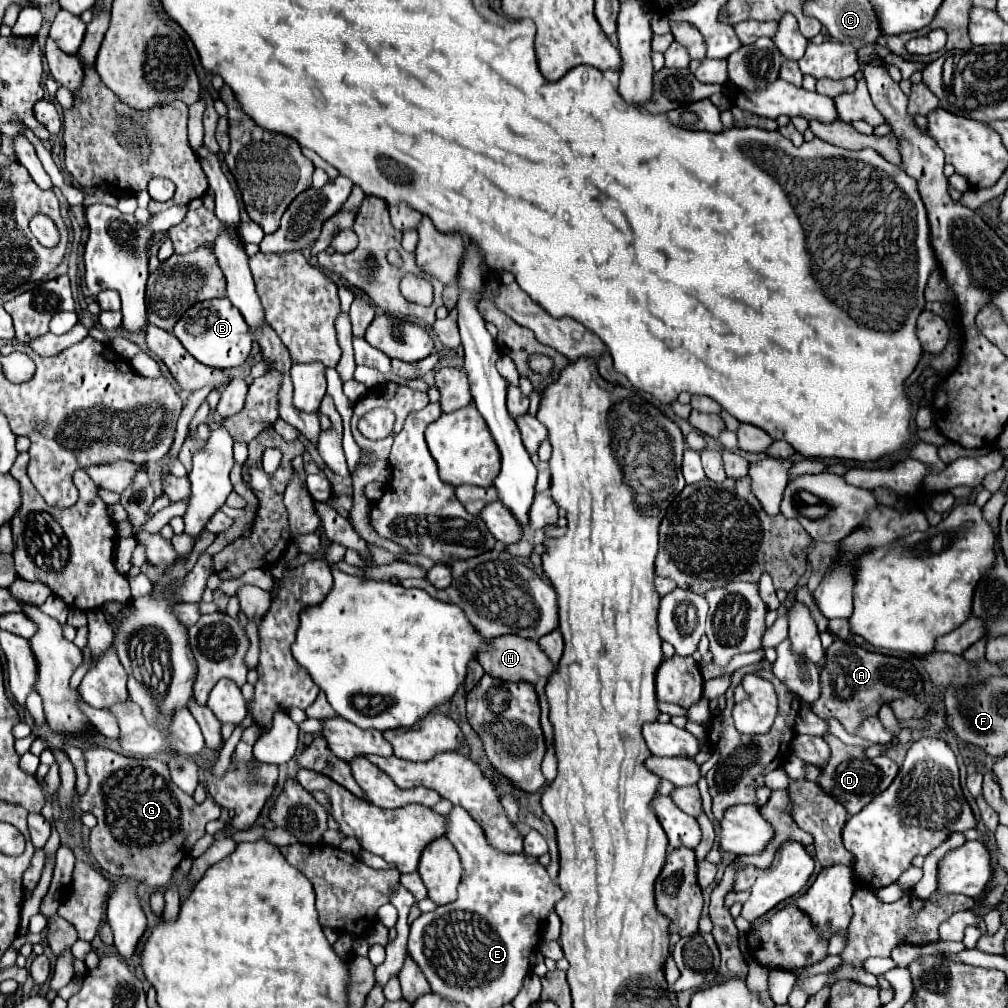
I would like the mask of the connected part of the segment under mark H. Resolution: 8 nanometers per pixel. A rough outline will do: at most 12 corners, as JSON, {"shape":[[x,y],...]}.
{"shape":[[514,634],[488,640],[484,672],[544,694],[556,670],[538,642]]}

